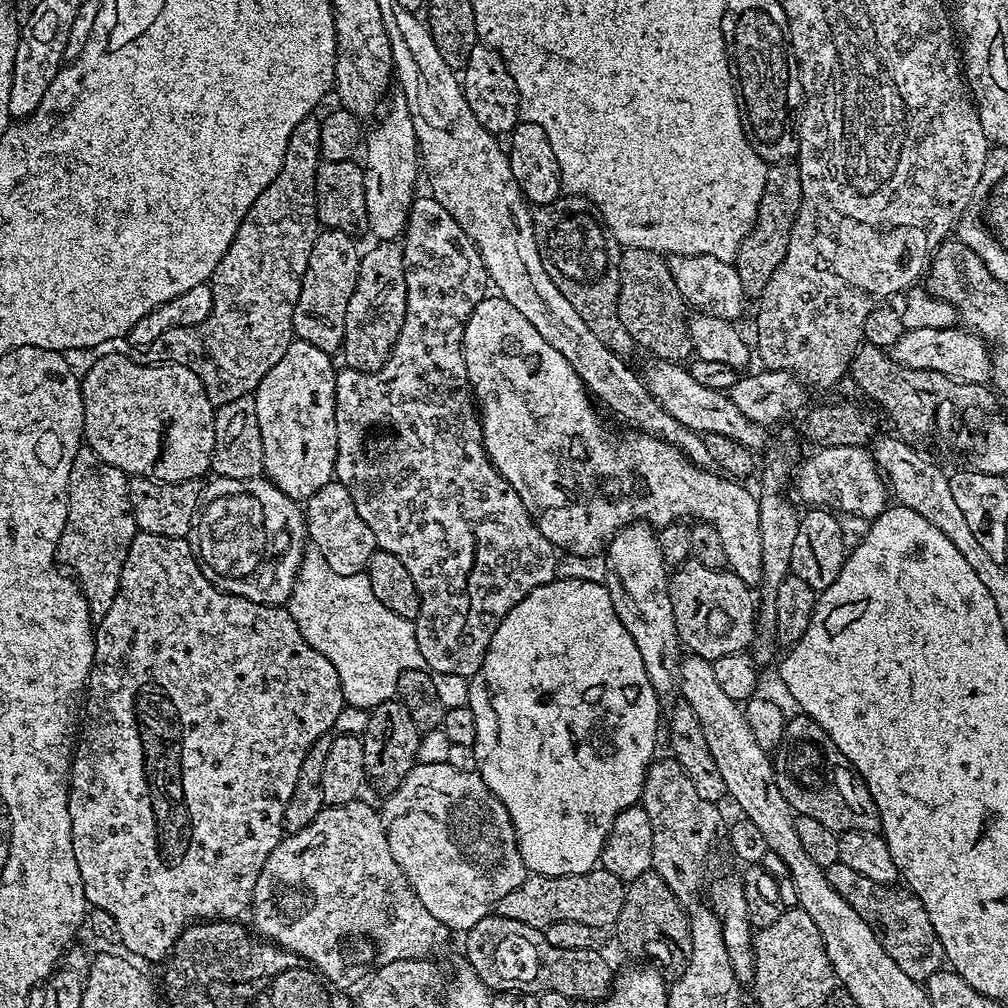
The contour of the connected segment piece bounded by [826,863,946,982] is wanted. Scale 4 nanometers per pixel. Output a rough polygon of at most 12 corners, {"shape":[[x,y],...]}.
{"shape":[[826,871],[886,954],[912,980],[945,967],[915,892]]}

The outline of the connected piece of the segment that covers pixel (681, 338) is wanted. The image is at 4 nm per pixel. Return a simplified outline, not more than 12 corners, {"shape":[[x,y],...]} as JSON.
{"shape":[[620,253],[618,318],[657,360],[693,355],[661,253]]}

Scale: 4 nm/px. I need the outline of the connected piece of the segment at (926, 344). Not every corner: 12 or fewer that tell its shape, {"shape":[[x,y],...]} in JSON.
{"shape":[[963,326],[905,330],[890,355],[903,367],[987,385],[992,358]]}

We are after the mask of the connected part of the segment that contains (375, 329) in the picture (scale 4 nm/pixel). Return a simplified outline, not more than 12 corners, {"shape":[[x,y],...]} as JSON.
{"shape":[[373,243],[346,308],[343,363],[377,372],[406,318],[404,246]]}

